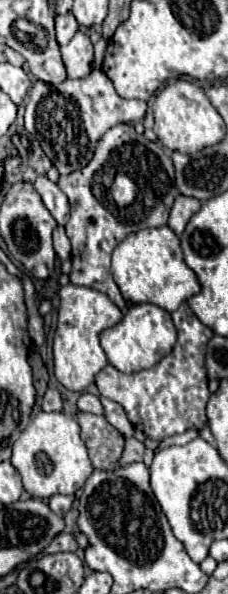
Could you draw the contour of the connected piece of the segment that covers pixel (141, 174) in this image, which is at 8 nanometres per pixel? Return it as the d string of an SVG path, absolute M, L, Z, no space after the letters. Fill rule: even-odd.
M115 125L99 141L89 165L69 175L61 175L57 185L71 203L71 219L65 225L73 245L71 283L105 293L123 313L127 313L127 303L109 271L111 253L129 233L167 223L171 205L175 197L179 197L171 157L159 143L137 135L131 125Z

